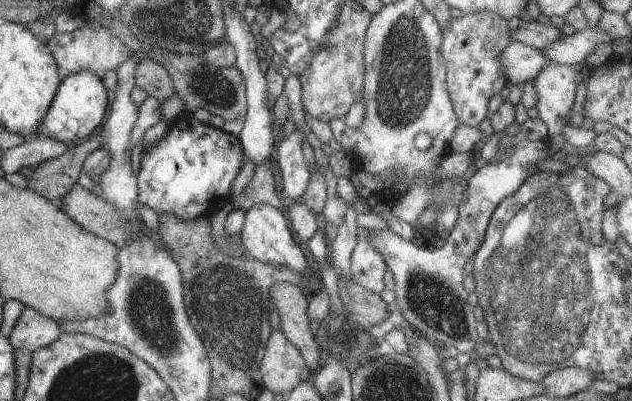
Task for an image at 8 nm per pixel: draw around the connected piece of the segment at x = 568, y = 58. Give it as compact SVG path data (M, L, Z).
M588 26L571 36L561 36L557 43L553 41L553 45L541 50L541 53L548 61L555 61L557 64L579 64L596 46L603 43L613 41L607 37L607 33L597 31L597 27Z

